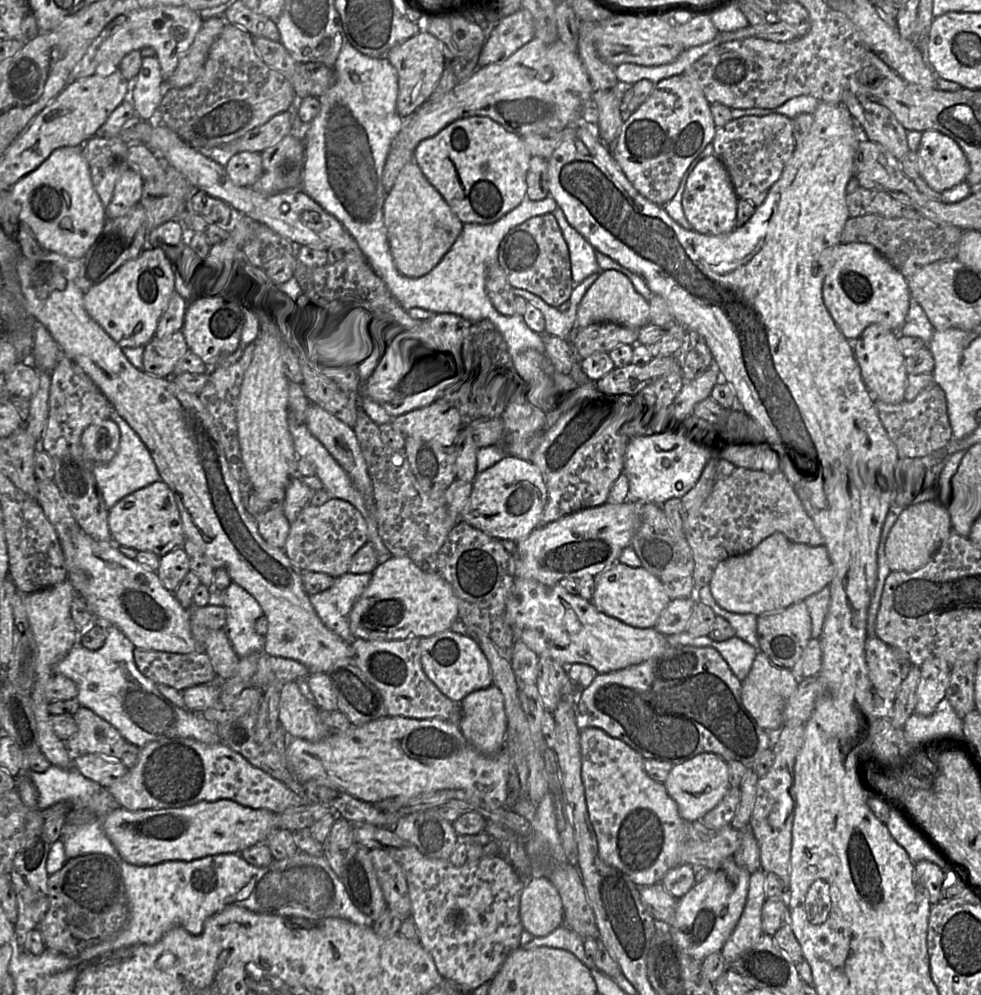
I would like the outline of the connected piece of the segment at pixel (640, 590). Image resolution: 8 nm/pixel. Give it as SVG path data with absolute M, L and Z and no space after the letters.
M617 562L594 578L596 589L591 603L595 608L635 628L654 628L671 601L660 579L643 567L633 568Z

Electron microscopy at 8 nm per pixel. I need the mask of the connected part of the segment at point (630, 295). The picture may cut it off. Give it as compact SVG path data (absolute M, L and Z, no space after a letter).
M616 270L601 271L578 306L576 326L585 328L593 323L612 322L630 328L650 323L650 305L634 288L631 281Z

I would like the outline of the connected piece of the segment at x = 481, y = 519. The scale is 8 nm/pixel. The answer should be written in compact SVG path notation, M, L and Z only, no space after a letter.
M507 455L477 474L461 520L494 539L516 544L539 526L546 502L547 490L539 468L529 461Z

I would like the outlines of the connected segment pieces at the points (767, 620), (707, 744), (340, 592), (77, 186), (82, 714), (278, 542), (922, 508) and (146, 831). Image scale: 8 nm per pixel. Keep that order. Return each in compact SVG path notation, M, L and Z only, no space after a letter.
M803 601L785 609L765 613L757 618L757 639L760 650L778 667L792 670L798 664L811 639L812 623Z
M671 647L661 656L621 670L598 674L589 687L580 689L576 714L582 726L603 730L621 740L644 760L656 760L676 766L703 753L713 753L726 762L737 761L748 769L755 766L763 752L771 749L772 739L744 707L742 683L722 656L711 647Z
M347 572L335 578L329 589L309 595L309 600L323 624L349 645L356 640L350 631L349 615L371 578L372 573Z
M81 146L57 148L40 166L18 180L10 192L20 207L20 222L30 228L46 252L83 259L107 220Z
M82 706L73 717L77 731L65 741L71 755L101 754L115 759L122 757L127 741L112 724Z
M274 505L265 512L253 515L262 538L271 546L284 548L290 529L290 523L283 512L283 505Z
M933 502L903 507L885 544L885 555L891 572L915 572L922 568L938 550L949 530L950 519L945 503Z
M230 799L163 809L130 810L119 806L103 818L102 826L122 859L135 865L191 861L223 853L240 854L256 844L267 844L271 833L281 828L279 814L245 807Z

